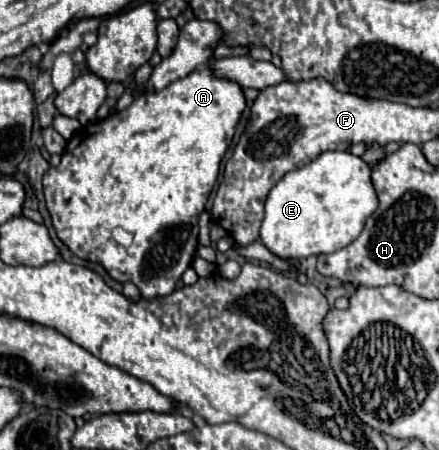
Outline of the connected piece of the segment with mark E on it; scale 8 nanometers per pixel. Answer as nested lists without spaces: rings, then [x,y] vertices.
[[[325,151],[311,163],[285,173],[271,189],[261,223],[261,243],[285,259],[333,253],[359,237],[377,205],[371,165],[349,151]]]

